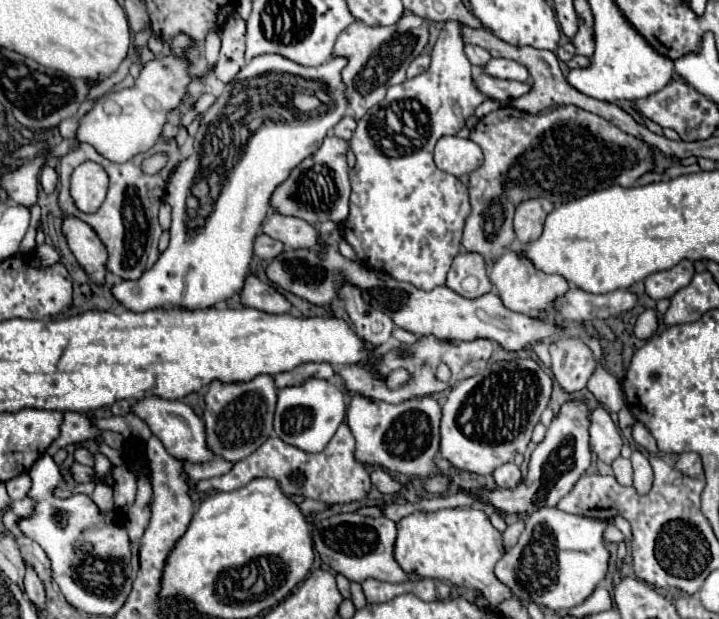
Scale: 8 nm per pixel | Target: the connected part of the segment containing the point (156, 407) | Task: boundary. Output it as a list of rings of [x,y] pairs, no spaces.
[[[146,398],[132,406],[132,412],[138,414],[152,430],[152,434],[164,444],[168,454],[182,462],[190,464],[204,464],[214,460],[214,452],[206,444],[206,426],[204,420],[196,416],[196,412],[180,402],[180,400],[164,400],[164,398]]]

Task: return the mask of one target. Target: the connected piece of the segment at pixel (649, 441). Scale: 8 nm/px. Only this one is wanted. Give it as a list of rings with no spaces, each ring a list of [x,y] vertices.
[[[636,422],[636,424],[632,426],[632,436],[634,436],[634,440],[636,440],[640,446],[644,446],[650,454],[656,454],[656,452],[658,452],[656,440],[652,438],[652,434],[650,434],[640,422]]]

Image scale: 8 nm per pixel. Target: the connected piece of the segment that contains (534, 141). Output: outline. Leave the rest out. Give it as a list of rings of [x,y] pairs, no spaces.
[[[512,106],[498,108],[484,116],[472,130],[470,140],[476,142],[484,152],[482,168],[470,174],[470,204],[472,212],[464,226],[462,246],[466,252],[478,252],[486,262],[496,262],[506,250],[510,250],[516,242],[516,234],[512,230],[512,218],[516,206],[524,200],[546,198],[556,208],[564,202],[572,202],[592,190],[604,190],[608,186],[634,186],[636,180],[654,168],[652,150],[648,144],[624,134],[608,120],[580,110],[578,106],[560,106],[548,114],[526,114]]]

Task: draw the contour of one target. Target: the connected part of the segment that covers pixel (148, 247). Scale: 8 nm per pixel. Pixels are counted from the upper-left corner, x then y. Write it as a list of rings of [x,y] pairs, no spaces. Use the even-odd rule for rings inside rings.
[[[166,124],[164,128],[164,134],[162,134],[162,140],[150,148],[148,152],[132,158],[130,162],[124,162],[124,164],[116,164],[116,162],[110,162],[106,160],[104,156],[100,156],[90,144],[80,144],[78,150],[66,154],[64,158],[60,158],[60,164],[56,168],[58,172],[58,180],[60,180],[60,208],[64,214],[76,214],[80,220],[88,222],[94,232],[98,234],[98,238],[102,240],[102,244],[106,246],[106,252],[108,252],[108,262],[106,262],[106,270],[116,274],[118,278],[122,280],[136,280],[140,278],[140,274],[144,270],[148,270],[148,260],[150,260],[150,266],[156,262],[158,258],[158,238],[162,234],[162,228],[158,224],[158,206],[162,204],[162,196],[164,196],[164,186],[166,186],[166,180],[170,176],[170,172],[174,170],[174,166],[180,162],[180,150],[176,146],[176,142],[166,142],[166,138],[174,138],[178,134],[178,128],[172,126],[172,124]],[[158,152],[164,152],[168,154],[168,164],[156,174],[156,176],[148,176],[142,172],[140,164],[144,158],[152,156],[152,154],[158,154]],[[86,160],[92,160],[96,164],[100,164],[108,176],[110,176],[110,186],[108,186],[108,194],[106,194],[106,200],[102,202],[102,206],[94,212],[94,214],[84,214],[76,208],[72,196],[70,196],[70,176],[72,176],[72,170],[76,166],[80,166],[82,162]]]

